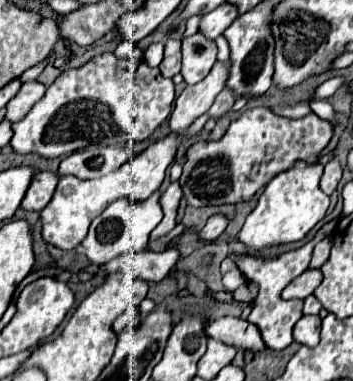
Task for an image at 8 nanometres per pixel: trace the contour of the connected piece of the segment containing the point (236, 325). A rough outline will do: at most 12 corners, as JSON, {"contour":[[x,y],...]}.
{"contour":[[238,317],[206,319],[208,337],[226,345],[266,349],[260,331]]}

